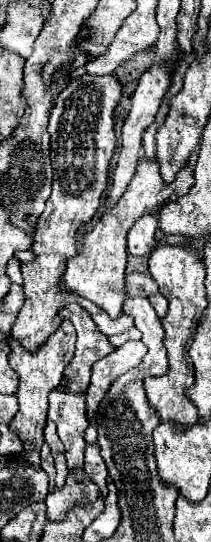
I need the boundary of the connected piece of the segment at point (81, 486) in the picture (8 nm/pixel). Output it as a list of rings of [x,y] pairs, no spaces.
[[[68,473],[64,487],[54,489],[52,493],[48,493],[46,497],[46,507],[48,507],[48,517],[52,521],[60,521],[64,517],[64,513],[72,507],[72,505],[80,505],[80,503],[90,503],[94,499],[98,499],[100,491],[98,485],[84,473],[82,481],[76,481],[76,473]]]

